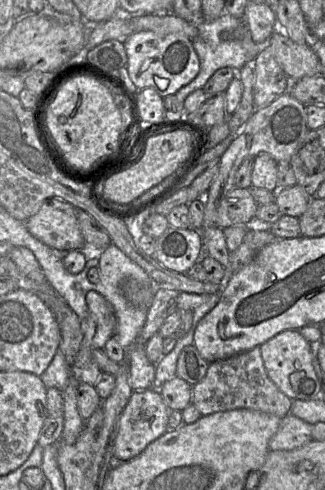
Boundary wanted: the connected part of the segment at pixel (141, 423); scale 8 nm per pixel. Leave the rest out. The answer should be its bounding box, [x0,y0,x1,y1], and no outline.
[113,389,170,462]

